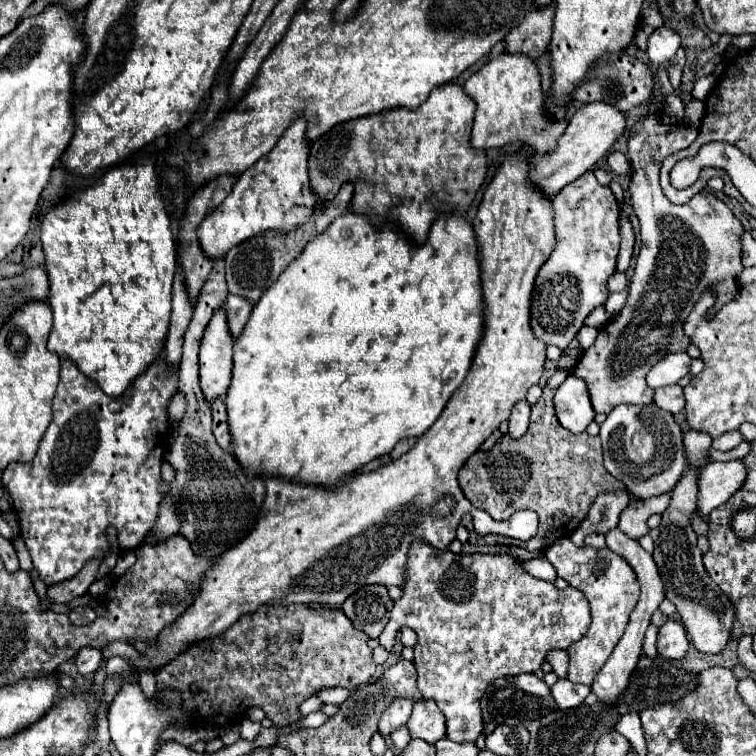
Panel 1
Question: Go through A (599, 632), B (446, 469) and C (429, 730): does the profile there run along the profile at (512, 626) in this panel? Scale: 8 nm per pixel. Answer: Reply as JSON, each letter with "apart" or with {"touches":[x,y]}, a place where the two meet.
{"A":{"touches":[589,610]},"B":{"touches":[407,554]},"C":{"touches":[440,711]}}

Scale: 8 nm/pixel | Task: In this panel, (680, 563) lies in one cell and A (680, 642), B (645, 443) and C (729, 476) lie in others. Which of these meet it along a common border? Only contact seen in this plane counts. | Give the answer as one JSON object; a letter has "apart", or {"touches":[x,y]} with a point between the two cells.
{"A":{"touches":[685,630]},"B":{"touches":[678,481]},"C":{"touches":[697,491]}}

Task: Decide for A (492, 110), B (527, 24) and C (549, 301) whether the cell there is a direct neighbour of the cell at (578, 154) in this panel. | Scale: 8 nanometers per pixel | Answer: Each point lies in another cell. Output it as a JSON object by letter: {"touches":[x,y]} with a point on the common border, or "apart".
{"A":{"touches":[556,143]},"B":"apart","C":{"touches":[571,181]}}

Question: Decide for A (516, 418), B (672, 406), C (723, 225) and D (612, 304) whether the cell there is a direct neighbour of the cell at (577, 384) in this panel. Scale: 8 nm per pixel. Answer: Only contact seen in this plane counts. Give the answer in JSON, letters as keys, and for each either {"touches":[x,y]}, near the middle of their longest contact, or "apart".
{"A":"apart","B":"apart","C":{"touches":[587,390]},"D":"apart"}

